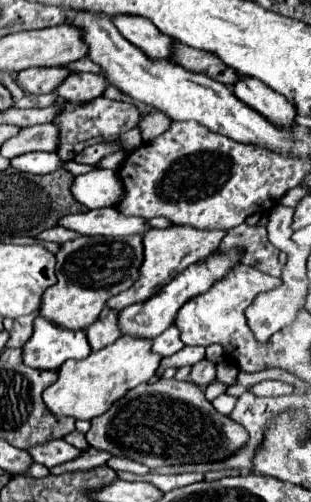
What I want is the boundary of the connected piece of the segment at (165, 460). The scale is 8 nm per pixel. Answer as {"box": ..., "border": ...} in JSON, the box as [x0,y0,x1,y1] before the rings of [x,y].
{"box":[85,380,249,470],"border":[[[159,380],[155,384],[141,384],[129,390],[129,394],[119,398],[105,414],[91,420],[91,428],[85,436],[93,448],[105,450],[113,456],[133,458],[147,464],[151,470],[169,464],[197,464],[221,460],[237,452],[249,438],[243,426],[233,422],[229,416],[219,414],[213,404],[205,400],[205,394],[201,388],[197,388],[197,384],[177,380]]]}

